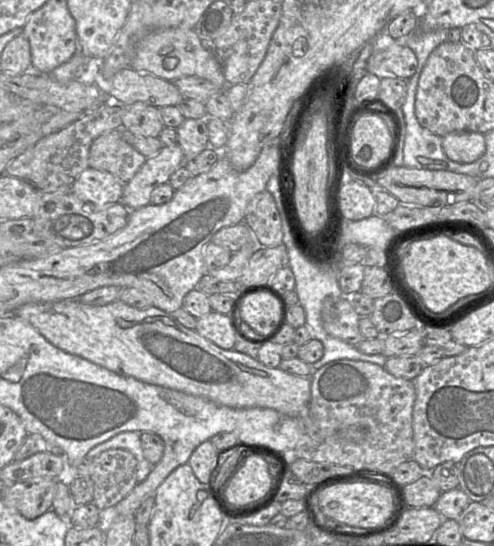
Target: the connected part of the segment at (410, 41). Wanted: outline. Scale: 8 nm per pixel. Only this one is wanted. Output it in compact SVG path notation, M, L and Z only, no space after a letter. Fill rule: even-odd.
M437 29L437 30L428 32L428 33L414 33L414 32L412 32L411 34L409 34L407 36L403 36L403 37L395 40L395 42L398 45L400 45L402 47L411 48L417 57L417 70L412 77L415 77L417 72L422 72L431 52L436 47L438 47L439 45L441 45L442 43L447 41L448 32L449 32L448 29Z

